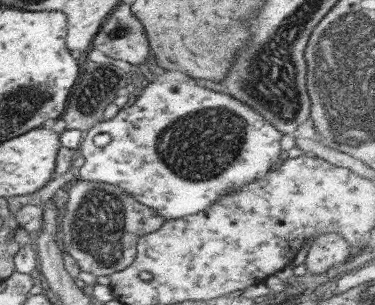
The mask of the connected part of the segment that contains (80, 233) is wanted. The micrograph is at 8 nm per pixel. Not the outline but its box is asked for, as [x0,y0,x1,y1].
[59,180,163,277]

